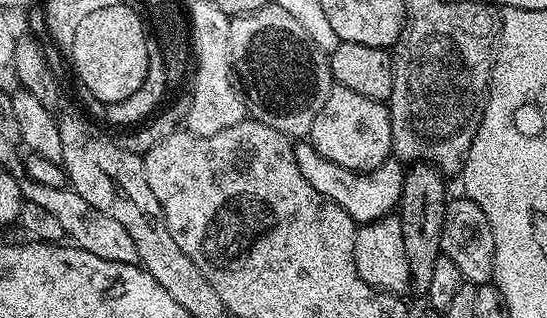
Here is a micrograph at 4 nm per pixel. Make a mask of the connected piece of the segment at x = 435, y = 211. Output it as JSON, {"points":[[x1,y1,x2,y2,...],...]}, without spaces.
{"points":[[428,162,414,163,405,174,399,215,403,230,403,250,407,250,407,266,411,266,411,288,414,293,416,291,421,294,428,293,435,258,441,256,443,218,447,203,445,183,447,183,446,177]]}

